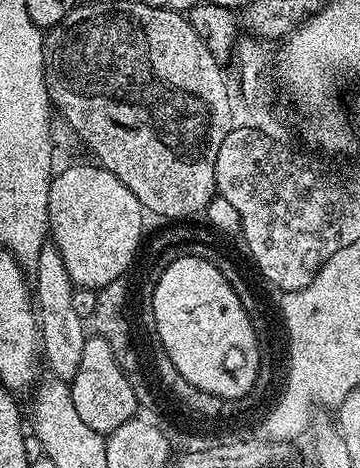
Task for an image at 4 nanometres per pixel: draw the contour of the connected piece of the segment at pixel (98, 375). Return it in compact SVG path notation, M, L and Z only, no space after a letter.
M94 333L87 338L84 353L80 356L80 369L76 369L76 377L69 380L69 385L76 414L97 435L106 437L139 414L140 402L136 393L132 391L128 377L117 364L112 345L100 334Z

